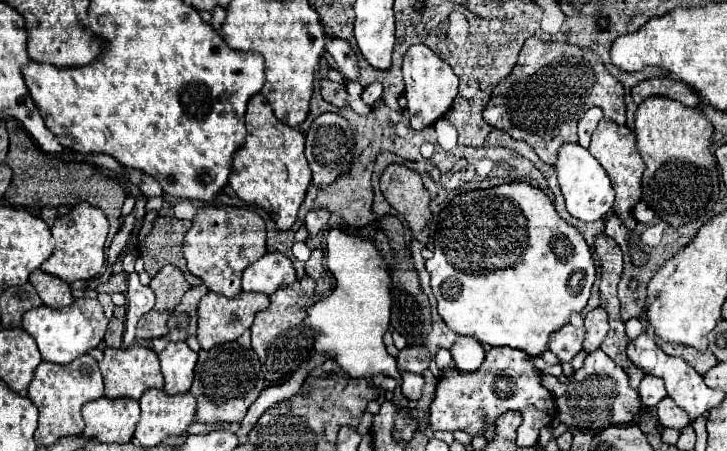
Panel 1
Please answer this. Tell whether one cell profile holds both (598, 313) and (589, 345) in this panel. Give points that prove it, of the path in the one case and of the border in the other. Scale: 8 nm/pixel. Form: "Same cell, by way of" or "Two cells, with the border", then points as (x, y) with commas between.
Same cell, by way of (592, 329)

